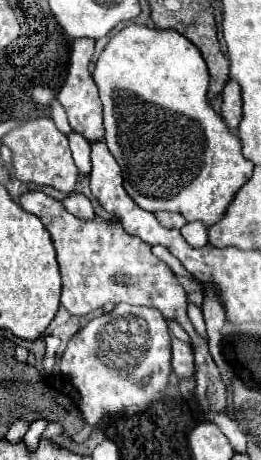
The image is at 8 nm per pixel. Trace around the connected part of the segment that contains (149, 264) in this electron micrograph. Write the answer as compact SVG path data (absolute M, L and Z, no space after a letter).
M28 191L20 195L18 203L34 213L44 227L48 229L52 243L56 247L56 261L62 275L62 305L72 315L86 315L104 307L106 303L130 303L130 305L146 305L162 311L166 319L176 319L182 323L184 331L192 339L194 357L196 357L196 399L206 399L206 413L226 415L226 383L220 377L220 369L214 363L208 341L202 339L194 325L186 315L186 293L182 285L176 281L174 273L152 255L150 245L138 239L136 235L128 235L118 221L106 221L102 217L82 221L68 213L64 205L42 191Z

